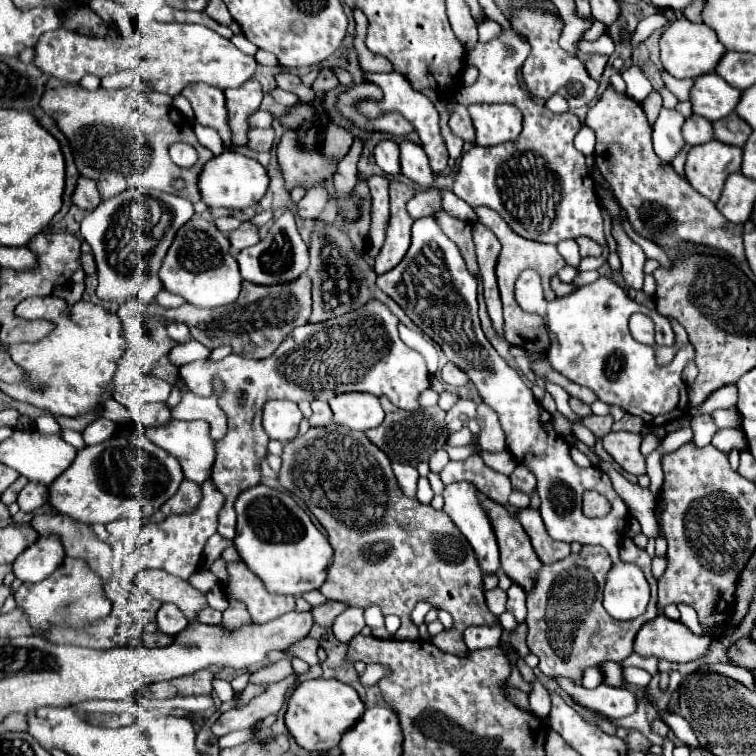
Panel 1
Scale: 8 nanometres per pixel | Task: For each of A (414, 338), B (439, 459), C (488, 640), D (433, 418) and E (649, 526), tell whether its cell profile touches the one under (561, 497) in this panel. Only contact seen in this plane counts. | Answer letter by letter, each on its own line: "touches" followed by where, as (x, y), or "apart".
A: touches (431, 340)
B: apart
C: apart
D: apart
E: touches (615, 490)

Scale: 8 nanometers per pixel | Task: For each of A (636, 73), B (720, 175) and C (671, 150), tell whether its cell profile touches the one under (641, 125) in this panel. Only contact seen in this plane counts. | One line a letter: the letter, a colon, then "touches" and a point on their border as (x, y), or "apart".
A: touches (632, 97)
B: touches (699, 192)
C: touches (653, 148)

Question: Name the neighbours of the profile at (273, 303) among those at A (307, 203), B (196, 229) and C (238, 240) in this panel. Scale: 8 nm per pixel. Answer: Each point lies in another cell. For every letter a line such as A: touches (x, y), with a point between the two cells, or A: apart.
A: apart
B: touches (217, 306)
C: apart

